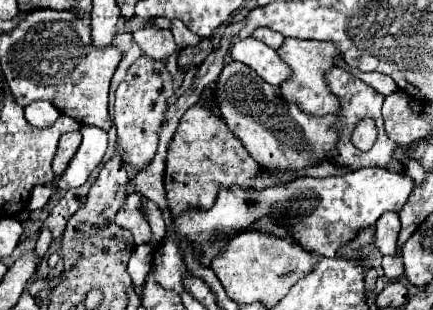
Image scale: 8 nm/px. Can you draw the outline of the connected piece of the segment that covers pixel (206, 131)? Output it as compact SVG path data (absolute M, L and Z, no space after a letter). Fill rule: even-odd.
M205 87L201 93L201 99L195 105L191 105L173 135L173 141L169 145L167 153L167 169L165 169L165 195L169 201L171 215L177 219L187 211L209 211L225 187L241 187L241 189L267 189L277 187L283 181L273 177L269 171L261 169L253 157L233 139L231 131L227 131L223 119L211 111L207 101L211 99L211 87Z

